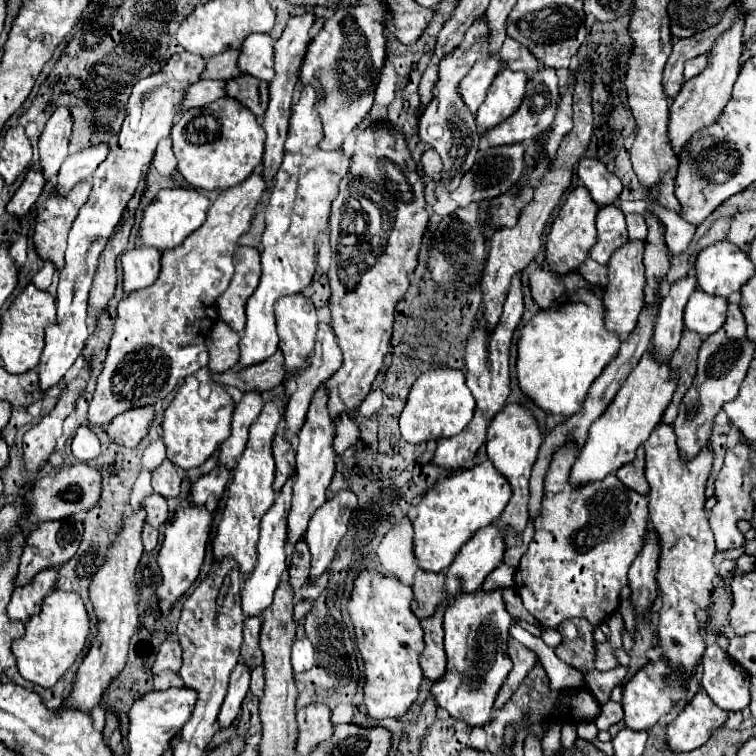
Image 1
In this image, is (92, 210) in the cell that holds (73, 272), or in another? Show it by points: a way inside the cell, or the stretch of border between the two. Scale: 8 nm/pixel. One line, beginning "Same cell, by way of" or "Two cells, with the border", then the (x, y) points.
Same cell, by way of (74, 241)

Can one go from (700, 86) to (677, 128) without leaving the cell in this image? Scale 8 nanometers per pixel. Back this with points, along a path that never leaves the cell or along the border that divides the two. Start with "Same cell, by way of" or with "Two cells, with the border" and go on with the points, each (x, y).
Same cell, by way of (690, 109)

